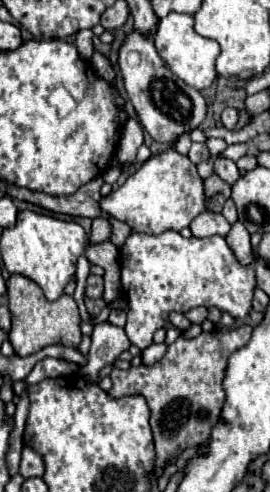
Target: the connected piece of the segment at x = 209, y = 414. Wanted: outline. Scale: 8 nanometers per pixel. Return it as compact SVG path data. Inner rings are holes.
M243 324L231 330L201 332L197 338L185 340L179 336L167 350L167 354L153 366L133 366L129 370L121 370L113 366L111 380L113 388L109 394L113 398L143 394L151 408L151 428L155 438L155 474L159 476L165 464L173 462L185 448L201 446L209 440L209 432L219 418L221 406L225 402L225 392L221 386L223 372L227 366L227 358L231 352L239 350L249 342L251 326Z

